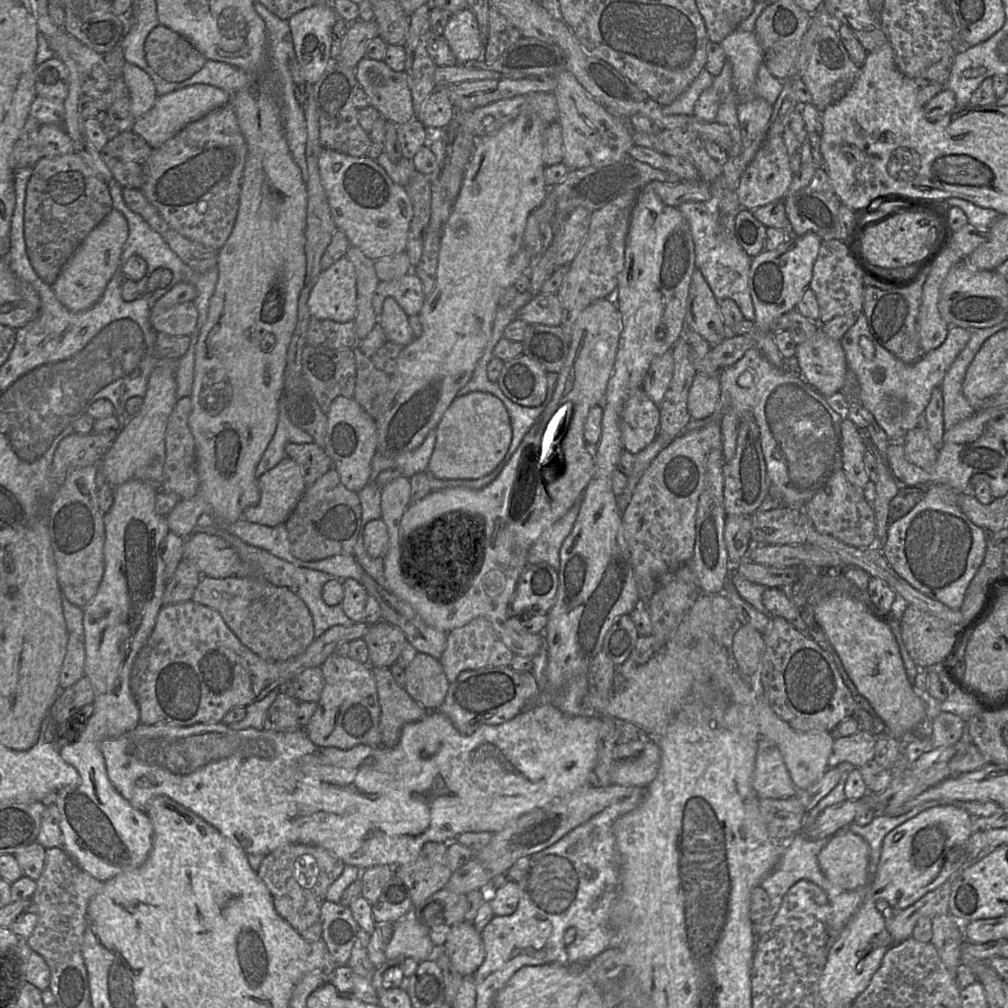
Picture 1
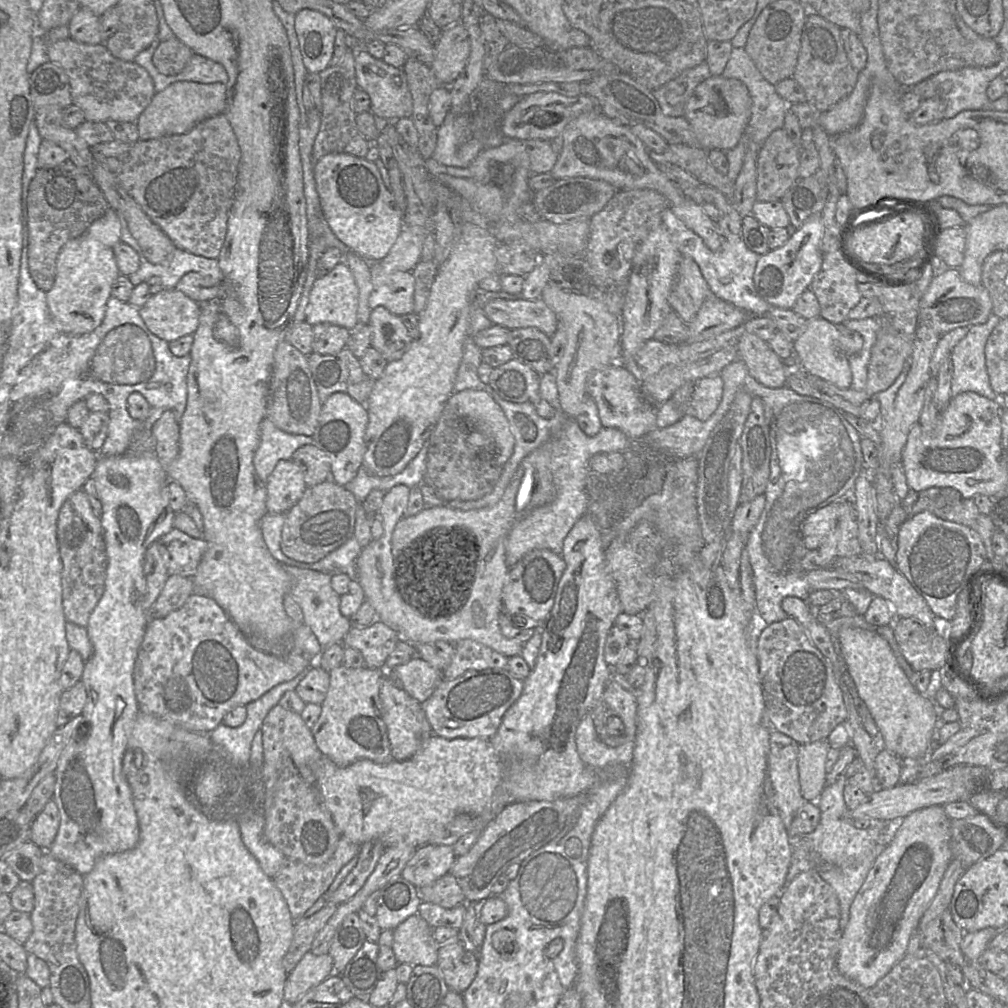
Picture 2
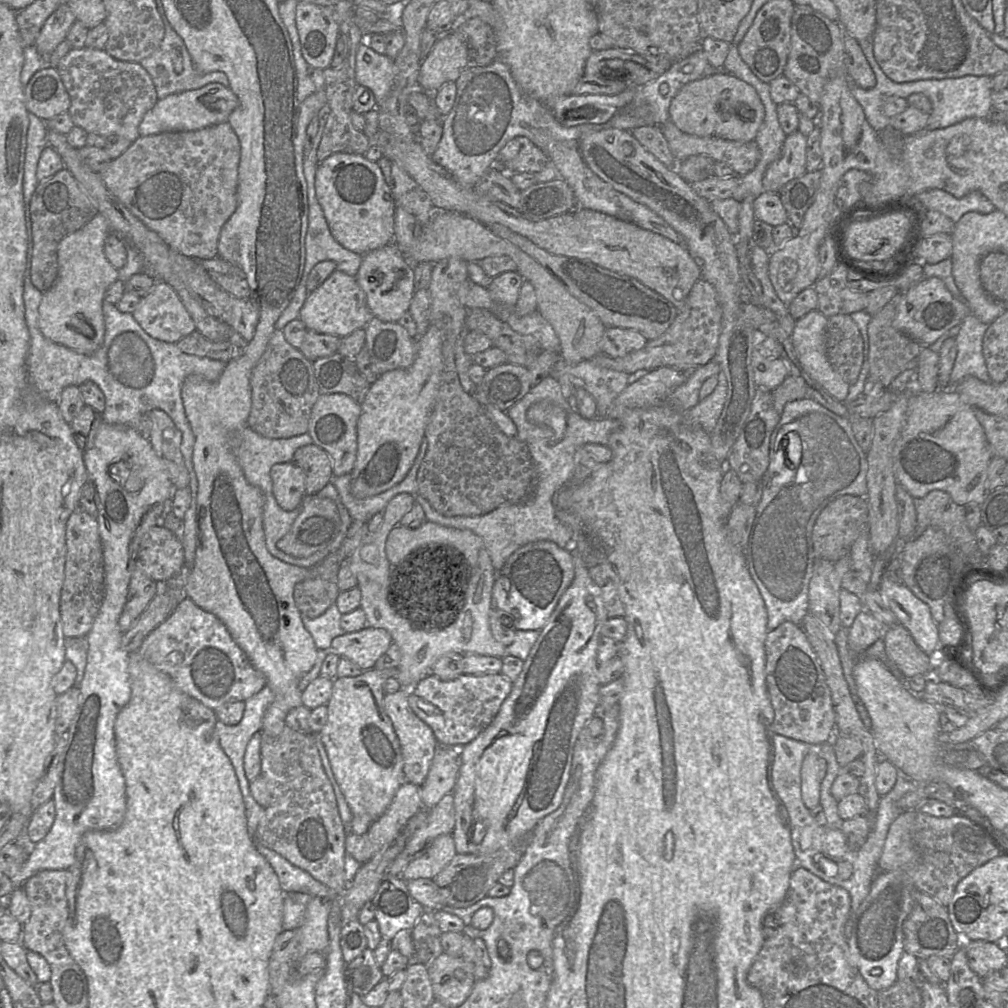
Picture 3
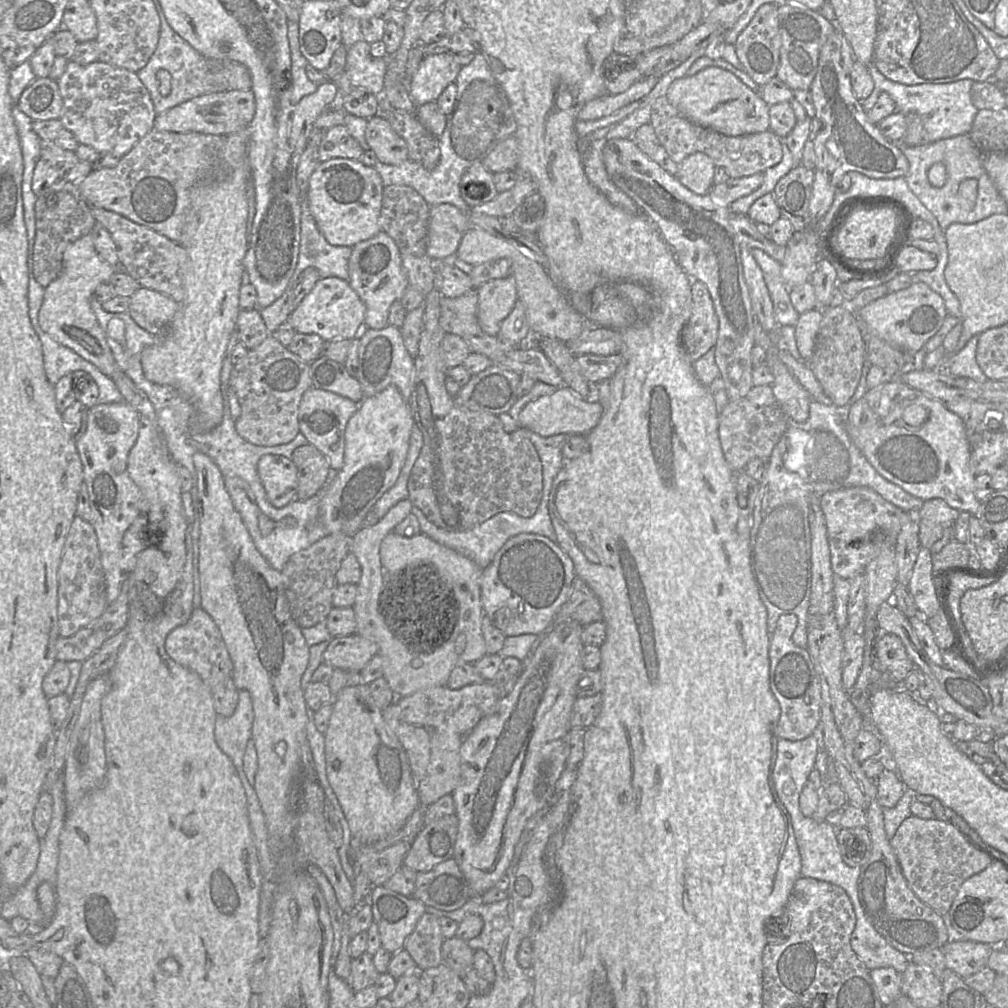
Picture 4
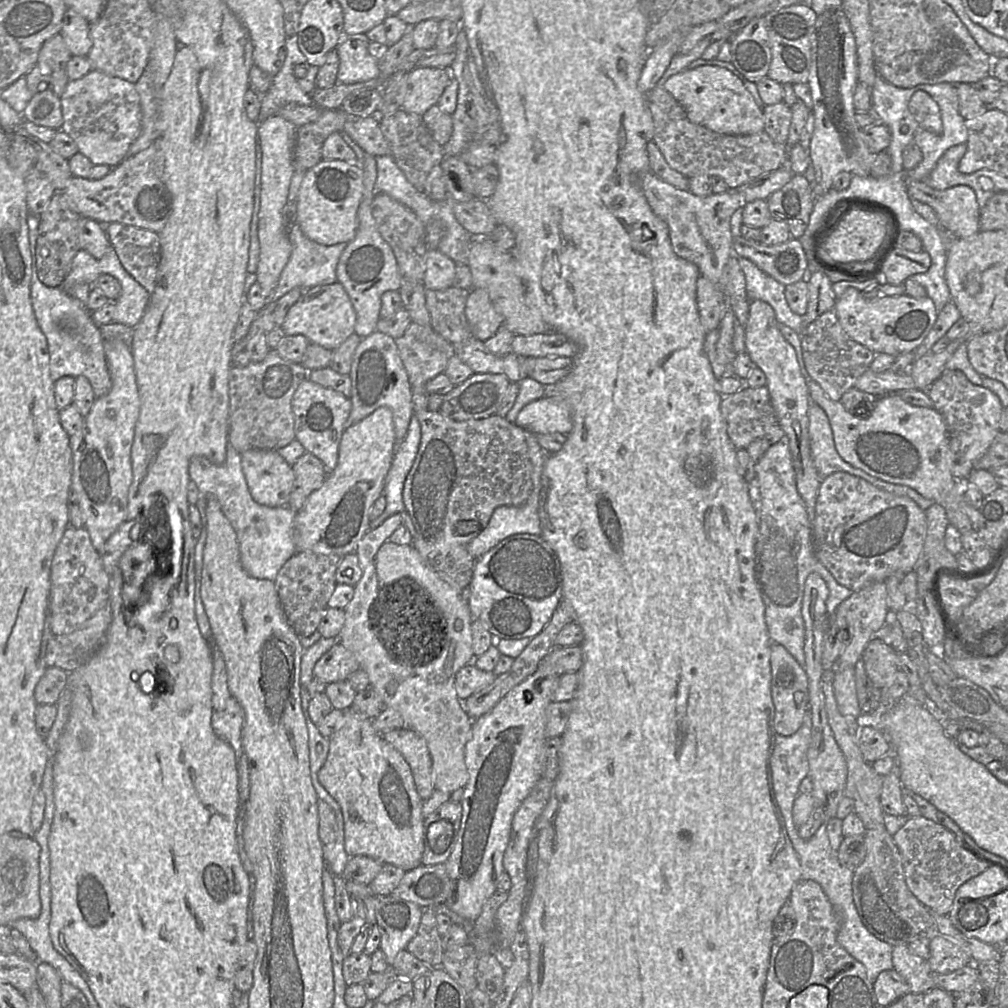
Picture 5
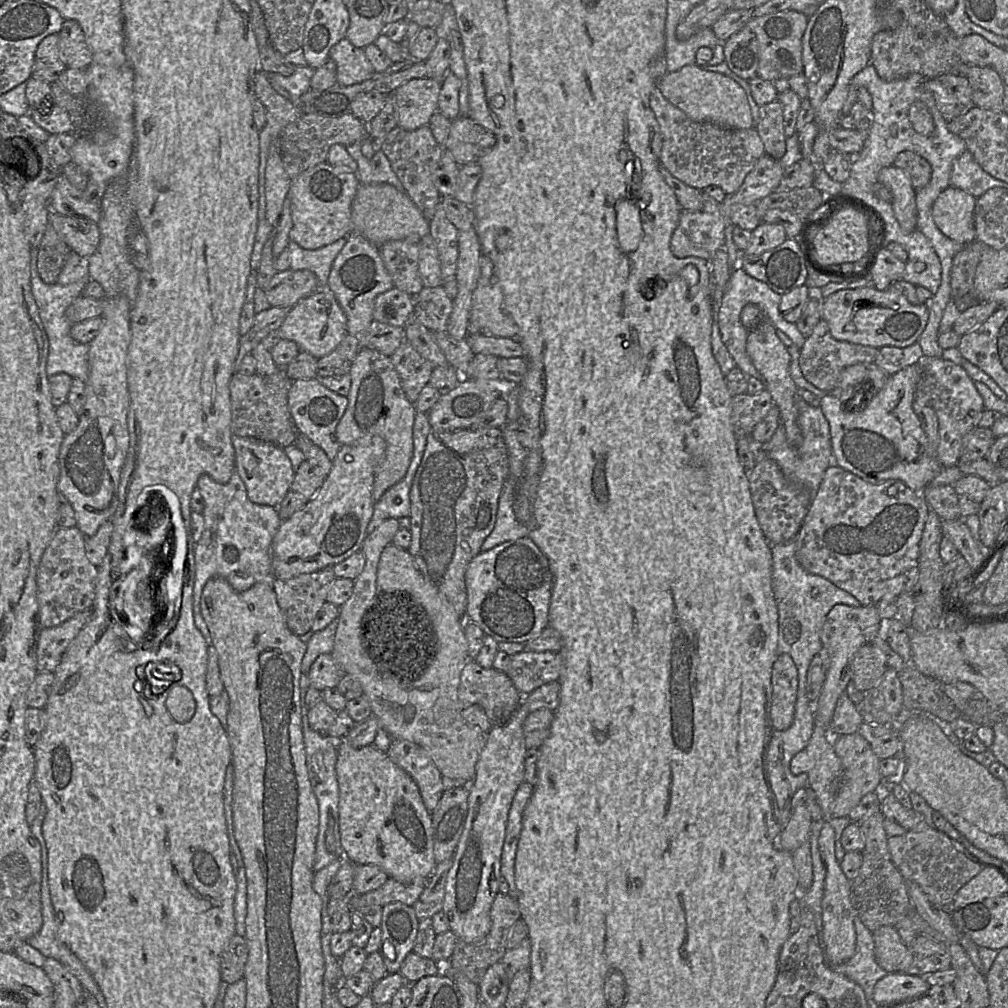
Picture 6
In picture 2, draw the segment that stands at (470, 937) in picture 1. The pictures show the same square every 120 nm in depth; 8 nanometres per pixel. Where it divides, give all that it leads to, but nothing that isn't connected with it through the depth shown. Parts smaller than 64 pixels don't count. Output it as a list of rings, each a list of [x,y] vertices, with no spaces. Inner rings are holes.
[[[459,938],[439,946],[436,966],[449,990],[463,994],[478,971],[478,953],[467,951]]]

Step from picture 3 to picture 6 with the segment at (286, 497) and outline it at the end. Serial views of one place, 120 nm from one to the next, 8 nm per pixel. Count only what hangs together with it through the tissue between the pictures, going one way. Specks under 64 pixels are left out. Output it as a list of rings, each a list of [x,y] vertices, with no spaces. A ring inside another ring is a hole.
[[[232,435],[235,450],[235,470],[246,488],[249,500],[255,504],[278,508],[293,481],[295,470],[284,451],[267,442]]]

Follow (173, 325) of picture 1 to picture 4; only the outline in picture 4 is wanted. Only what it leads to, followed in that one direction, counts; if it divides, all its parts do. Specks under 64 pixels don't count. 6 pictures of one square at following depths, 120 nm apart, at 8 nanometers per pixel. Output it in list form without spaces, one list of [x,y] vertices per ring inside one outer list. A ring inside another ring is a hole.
[[[142,287],[130,297],[127,312],[141,328],[162,337],[179,309],[170,296]]]

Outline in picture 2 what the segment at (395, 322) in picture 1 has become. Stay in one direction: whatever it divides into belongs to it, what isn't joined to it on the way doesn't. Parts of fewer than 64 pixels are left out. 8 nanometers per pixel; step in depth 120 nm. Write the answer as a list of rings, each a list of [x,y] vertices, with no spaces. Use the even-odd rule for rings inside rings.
[[[383,306],[371,311],[368,325],[371,328],[371,347],[388,363],[399,360],[409,349],[413,339],[400,317],[390,313]]]

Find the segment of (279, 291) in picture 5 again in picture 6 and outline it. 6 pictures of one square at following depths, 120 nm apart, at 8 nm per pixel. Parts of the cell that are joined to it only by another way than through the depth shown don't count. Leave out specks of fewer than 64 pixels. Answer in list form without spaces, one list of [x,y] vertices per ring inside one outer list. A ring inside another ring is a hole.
[[[341,238],[317,250],[306,250],[290,241],[284,250],[289,253],[289,269],[291,271],[309,270],[318,280],[318,289],[328,289],[328,277],[332,264],[344,247],[346,238]]]

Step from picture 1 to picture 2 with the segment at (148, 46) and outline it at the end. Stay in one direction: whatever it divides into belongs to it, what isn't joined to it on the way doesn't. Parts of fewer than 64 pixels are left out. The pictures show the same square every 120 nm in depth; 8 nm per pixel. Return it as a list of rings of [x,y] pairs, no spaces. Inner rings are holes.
[[[173,37],[158,45],[152,62],[160,73],[177,75],[186,67],[192,55],[193,52],[187,45]]]

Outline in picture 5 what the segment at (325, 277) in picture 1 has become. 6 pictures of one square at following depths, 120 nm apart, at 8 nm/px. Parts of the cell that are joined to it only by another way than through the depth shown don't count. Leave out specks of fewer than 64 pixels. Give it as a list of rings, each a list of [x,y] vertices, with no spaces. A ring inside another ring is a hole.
[[[336,282],[304,290],[297,303],[288,311],[281,328],[286,336],[303,335],[309,339],[311,344],[316,344],[329,350],[335,350],[354,334],[355,323],[356,313],[350,298],[342,284]]]

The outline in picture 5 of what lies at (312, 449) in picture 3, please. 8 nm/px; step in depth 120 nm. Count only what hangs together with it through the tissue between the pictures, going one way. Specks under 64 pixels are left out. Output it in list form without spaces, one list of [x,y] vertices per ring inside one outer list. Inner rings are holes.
[[[305,452],[292,466],[295,483],[287,506],[297,512],[314,491],[318,490],[330,473],[319,458]]]

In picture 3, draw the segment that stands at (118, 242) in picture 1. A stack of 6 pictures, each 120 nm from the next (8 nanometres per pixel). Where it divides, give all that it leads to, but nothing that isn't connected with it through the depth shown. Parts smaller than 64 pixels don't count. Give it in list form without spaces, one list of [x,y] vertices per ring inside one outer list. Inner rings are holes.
[[[97,213],[89,222],[65,236],[58,245],[58,273],[53,285],[43,292],[39,306],[39,328],[53,342],[71,348],[81,354],[97,351],[104,338],[102,304],[107,288],[118,279],[118,270],[111,265],[104,253],[104,244],[111,229],[106,218]]]

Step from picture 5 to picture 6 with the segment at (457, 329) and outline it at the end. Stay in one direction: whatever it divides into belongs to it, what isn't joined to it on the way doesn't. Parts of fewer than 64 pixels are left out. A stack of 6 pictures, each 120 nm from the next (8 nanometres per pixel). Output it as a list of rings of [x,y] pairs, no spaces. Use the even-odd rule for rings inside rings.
[[[443,286],[422,288],[413,297],[414,316],[431,332],[444,332],[453,309],[451,300]]]

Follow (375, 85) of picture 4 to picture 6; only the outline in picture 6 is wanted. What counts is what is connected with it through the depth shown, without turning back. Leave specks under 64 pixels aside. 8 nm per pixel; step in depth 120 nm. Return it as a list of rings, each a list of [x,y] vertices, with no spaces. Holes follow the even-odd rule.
[[[347,38],[331,47],[329,58],[336,64],[336,81],[340,86],[359,84],[376,73],[364,48],[355,47]]]

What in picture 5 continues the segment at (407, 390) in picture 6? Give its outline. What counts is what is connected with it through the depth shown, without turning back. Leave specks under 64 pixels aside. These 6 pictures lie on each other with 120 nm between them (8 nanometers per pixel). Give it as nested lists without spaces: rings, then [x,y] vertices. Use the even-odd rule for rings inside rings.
[[[413,322],[395,342],[412,388],[426,387],[429,381],[444,373],[449,359],[455,355],[454,344],[431,326]]]

